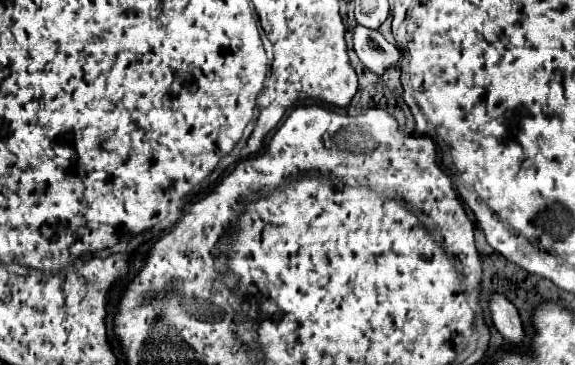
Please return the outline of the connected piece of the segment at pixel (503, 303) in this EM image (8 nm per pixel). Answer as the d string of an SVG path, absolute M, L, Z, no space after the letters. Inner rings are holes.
M493 293L489 299L489 309L491 309L491 317L493 317L493 323L499 329L499 333L507 341L519 345L523 339L523 327L521 327L521 319L519 319L519 313L513 307L513 303L505 295Z

